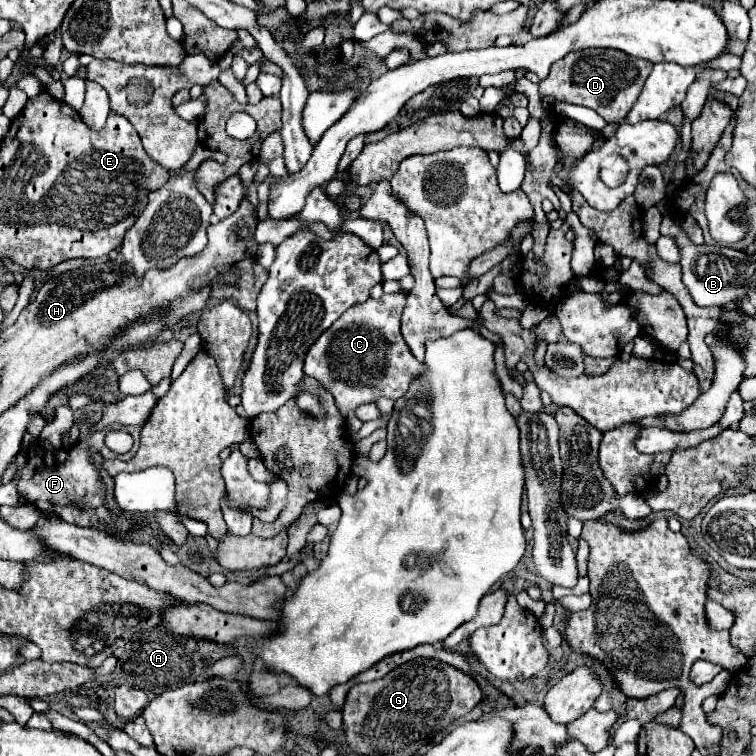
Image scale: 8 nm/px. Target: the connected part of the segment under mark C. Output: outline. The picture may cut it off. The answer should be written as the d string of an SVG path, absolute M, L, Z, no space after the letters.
M402 292L354 304L308 350L304 360L306 376L316 378L324 388L328 388L328 392L332 392L342 416L354 416L360 404L370 404L378 398L402 398L412 378L424 372L424 364L412 356L400 332L404 304L406 296Z

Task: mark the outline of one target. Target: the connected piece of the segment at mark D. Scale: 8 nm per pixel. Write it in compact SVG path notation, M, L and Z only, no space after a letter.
M586 48L580 52L570 52L568 56L552 64L548 78L540 84L540 96L552 96L560 102L592 108L608 124L618 124L636 102L650 70L650 62L632 58L626 52L614 48Z

